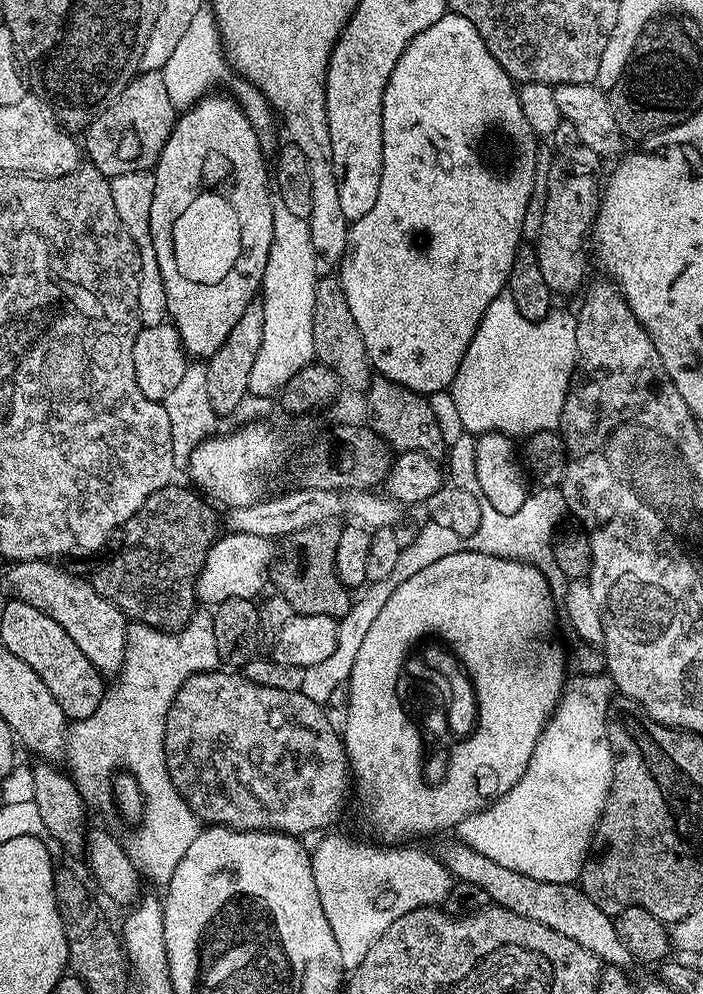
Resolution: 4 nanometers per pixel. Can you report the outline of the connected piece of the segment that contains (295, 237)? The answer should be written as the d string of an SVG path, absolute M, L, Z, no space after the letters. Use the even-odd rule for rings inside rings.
M279 198L273 199L274 238L270 242L270 258L266 258L266 274L262 285L262 303L266 322L262 325L262 347L258 349L258 358L254 358L254 367L248 375L248 390L254 397L275 397L284 384L302 370L302 366L316 360L314 350L314 290L318 279L316 264L318 257L314 250L314 242L310 242L310 226L307 220L297 218Z

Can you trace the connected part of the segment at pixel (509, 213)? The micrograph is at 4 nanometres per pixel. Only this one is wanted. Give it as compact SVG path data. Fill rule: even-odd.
M449 10L442 18L438 18L438 22L434 22L434 26L426 26L422 34L408 41L406 50L402 50L402 58L398 58L398 66L394 66L394 74L390 74L390 82L382 98L384 169L378 202L374 202L370 214L362 214L362 218L351 221L348 248L338 265L340 285L346 294L346 302L350 302L350 314L354 314L354 322L358 322L368 360L379 375L421 394L433 394L443 388L444 391L451 389L452 380L458 374L458 366L466 354L466 346L470 346L475 338L482 314L486 314L486 306L490 306L490 302L494 302L494 298L505 291L514 254L521 247L520 223L538 175L536 143L537 134L530 130L530 122L526 122L526 114L522 114L522 102L518 102L517 85L506 74L506 70L498 66L494 54L486 50L486 42L482 42L478 30L474 30L466 18ZM504 224L508 224L508 232L503 232Z

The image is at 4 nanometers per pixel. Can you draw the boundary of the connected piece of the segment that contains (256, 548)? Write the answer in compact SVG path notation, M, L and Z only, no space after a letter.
M228 532L210 546L206 562L196 579L196 599L201 605L215 606L230 598L256 600L268 580L268 567L272 564L273 541L267 536Z

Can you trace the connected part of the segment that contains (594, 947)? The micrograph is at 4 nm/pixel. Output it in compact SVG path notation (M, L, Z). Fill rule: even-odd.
M459 838L442 841L434 855L444 863L449 877L457 881L465 880L486 890L489 901L495 907L510 910L522 918L530 918L542 926L550 926L550 930L558 930L558 934L566 934L566 938L574 938L578 946L590 950L590 954L597 956L605 965L628 966L633 963L630 950L626 950L622 938L618 938L615 919L598 910L598 906L594 906L594 902L590 902L590 898L576 884L538 882L538 878L518 874L518 870L509 870L507 866L498 866L494 858L478 854L478 850Z

